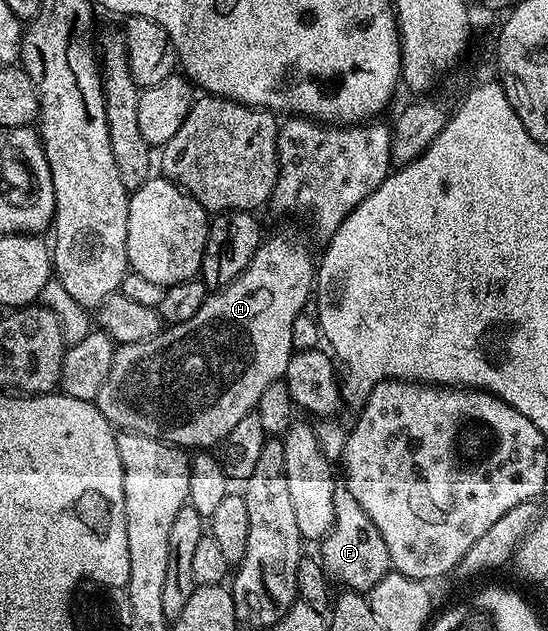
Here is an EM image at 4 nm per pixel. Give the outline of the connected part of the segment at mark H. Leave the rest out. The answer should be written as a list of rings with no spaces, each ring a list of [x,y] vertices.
[[[276,235],[273,239],[265,238],[259,249],[254,253],[250,265],[232,283],[219,288],[215,293],[209,294],[208,300],[190,317],[190,321],[173,323],[165,326],[157,335],[146,341],[134,341],[133,343],[122,343],[117,346],[114,353],[114,365],[110,365],[110,373],[106,381],[102,383],[102,389],[98,389],[98,397],[95,399],[97,409],[110,421],[113,427],[120,431],[133,431],[139,435],[145,435],[151,439],[157,439],[163,443],[171,443],[174,447],[189,449],[212,449],[224,442],[226,433],[242,421],[242,417],[253,414],[269,385],[281,382],[286,373],[286,365],[290,365],[290,357],[294,353],[290,341],[290,329],[294,329],[294,317],[298,317],[310,303],[310,296],[314,291],[314,255],[308,252],[308,247],[296,235]]]

